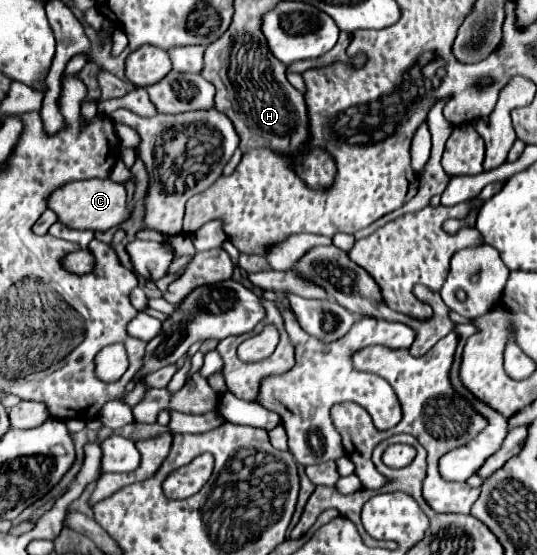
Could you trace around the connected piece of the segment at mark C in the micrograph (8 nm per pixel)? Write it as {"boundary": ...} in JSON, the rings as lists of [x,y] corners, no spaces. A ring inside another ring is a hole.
{"boundary":[[[109,178],[99,180],[75,180],[65,184],[65,188],[59,188],[57,192],[53,192],[53,196],[49,196],[49,210],[57,212],[59,222],[67,224],[69,228],[77,228],[77,230],[101,230],[107,232],[111,228],[119,228],[129,216],[131,210],[127,206],[127,192],[123,184],[117,184]]]}

